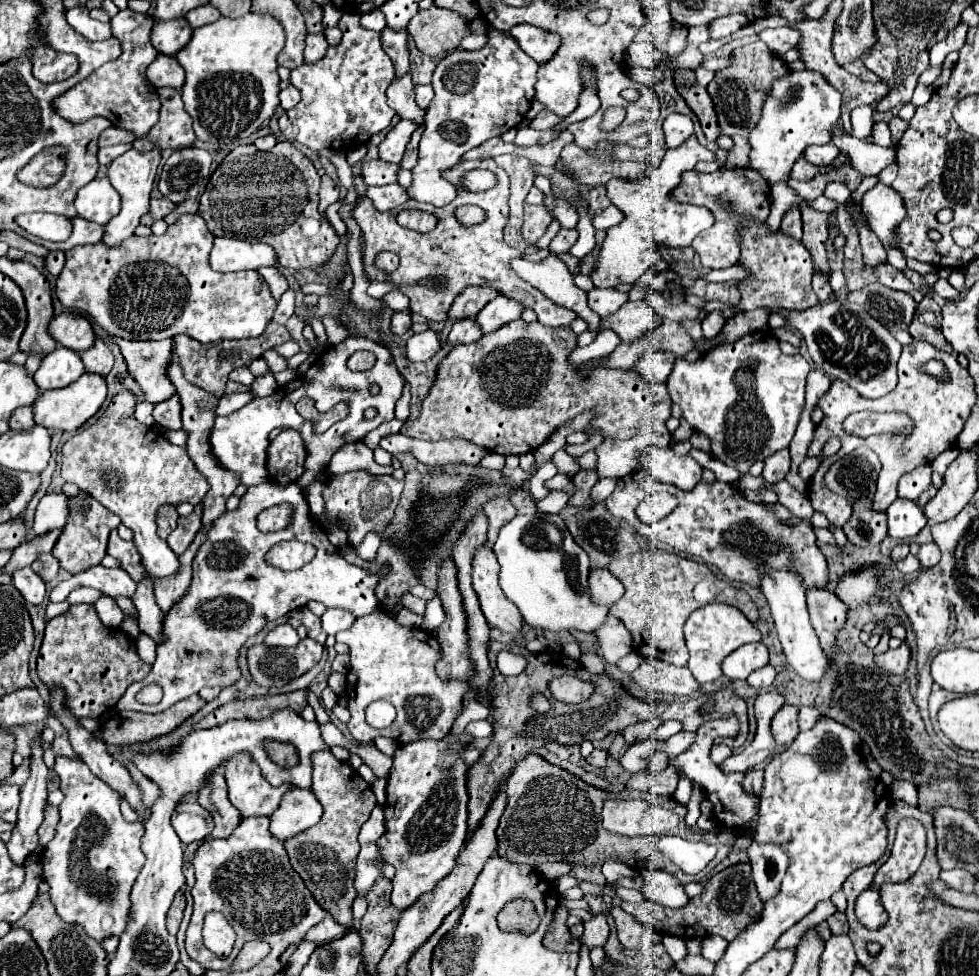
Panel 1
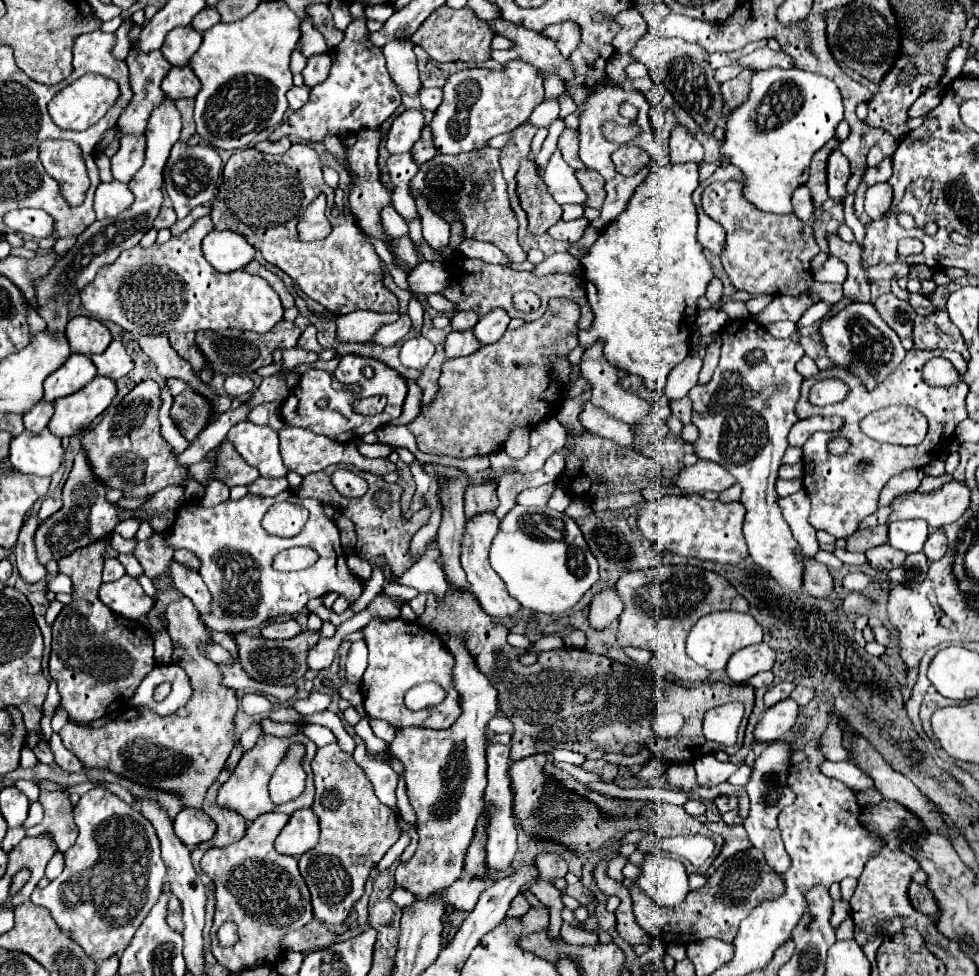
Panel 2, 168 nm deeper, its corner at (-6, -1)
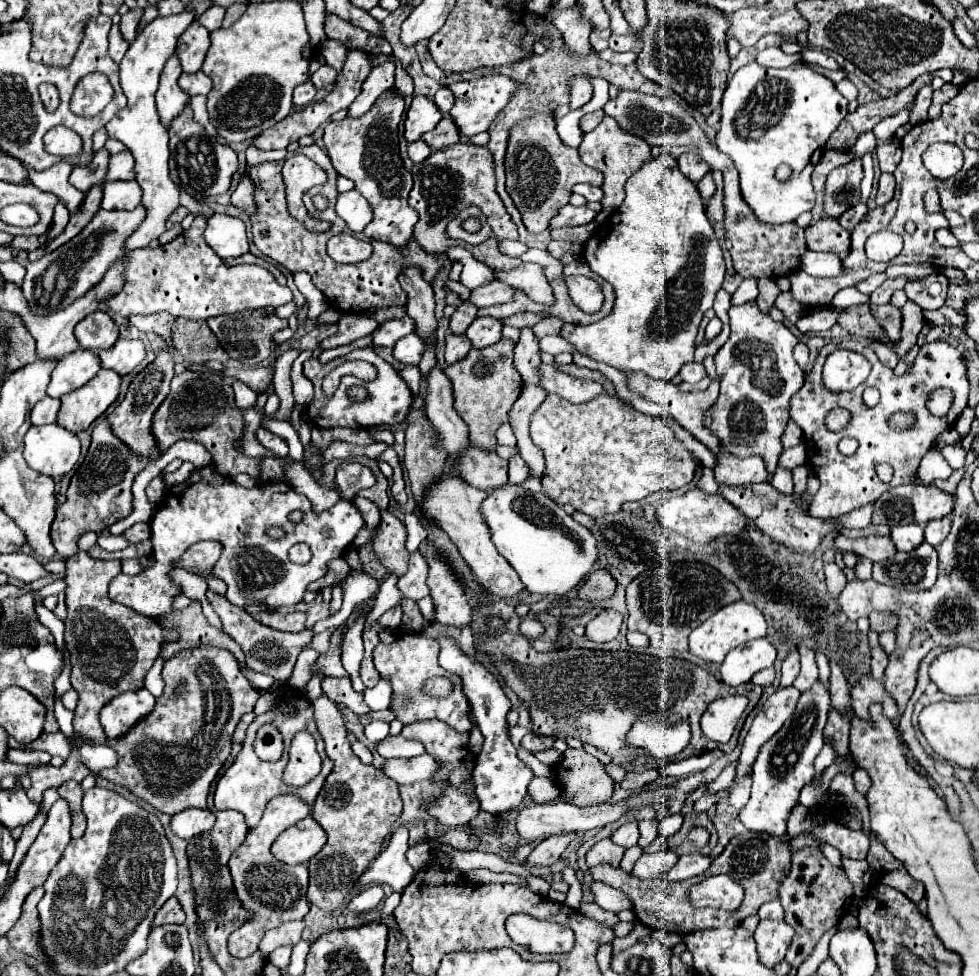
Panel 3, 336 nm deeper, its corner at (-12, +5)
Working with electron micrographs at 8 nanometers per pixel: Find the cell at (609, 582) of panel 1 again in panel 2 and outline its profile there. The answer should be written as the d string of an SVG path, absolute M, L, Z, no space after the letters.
M606 588L602 592L598 592L592 602L590 602L590 624L592 628L606 628L608 624L612 624L622 612L622 600L616 592L616 588Z

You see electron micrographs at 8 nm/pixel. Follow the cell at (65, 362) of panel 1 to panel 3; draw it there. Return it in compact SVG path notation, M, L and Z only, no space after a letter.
M74 350L72 354L64 356L52 372L52 380L48 384L48 396L60 398L80 386L84 386L90 378L96 376L100 370L100 358L92 350Z

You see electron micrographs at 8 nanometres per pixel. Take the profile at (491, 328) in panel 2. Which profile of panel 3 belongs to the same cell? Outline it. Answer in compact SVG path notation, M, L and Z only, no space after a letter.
M476 318L466 330L468 340L474 348L486 348L502 338L502 322L496 318Z

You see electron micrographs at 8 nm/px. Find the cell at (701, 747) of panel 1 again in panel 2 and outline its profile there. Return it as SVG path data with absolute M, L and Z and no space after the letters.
M740 702L724 704L720 708L708 710L708 714L704 715L703 734L705 738L724 746L734 745L737 741L738 726L740 726L744 713L745 708Z

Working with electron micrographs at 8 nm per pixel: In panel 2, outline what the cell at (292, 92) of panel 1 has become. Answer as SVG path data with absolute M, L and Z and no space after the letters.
M300 86L300 88L292 88L288 90L288 102L290 102L290 110L298 110L302 108L306 102L308 102L308 94L310 94L310 88L308 86Z

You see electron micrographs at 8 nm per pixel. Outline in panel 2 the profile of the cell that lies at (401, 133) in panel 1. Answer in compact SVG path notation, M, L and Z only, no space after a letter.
M406 110L400 114L386 140L386 148L390 154L406 154L414 146L414 142L420 138L420 130L424 128L424 118L418 110Z

